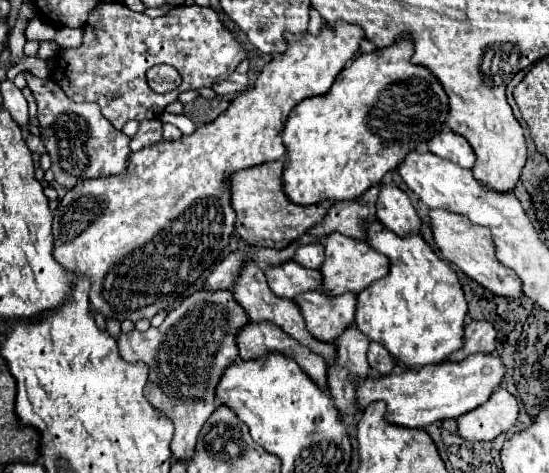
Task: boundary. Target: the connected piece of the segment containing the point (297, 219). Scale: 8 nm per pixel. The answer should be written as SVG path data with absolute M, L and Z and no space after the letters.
M276 160L276 162L252 166L248 170L244 168L228 176L230 198L232 198L230 204L236 212L236 234L248 246L282 250L288 244L296 242L310 226L320 222L320 218L324 218L326 214L326 208L322 204L314 204L314 206L292 204L282 190L282 170L284 170L284 162Z

